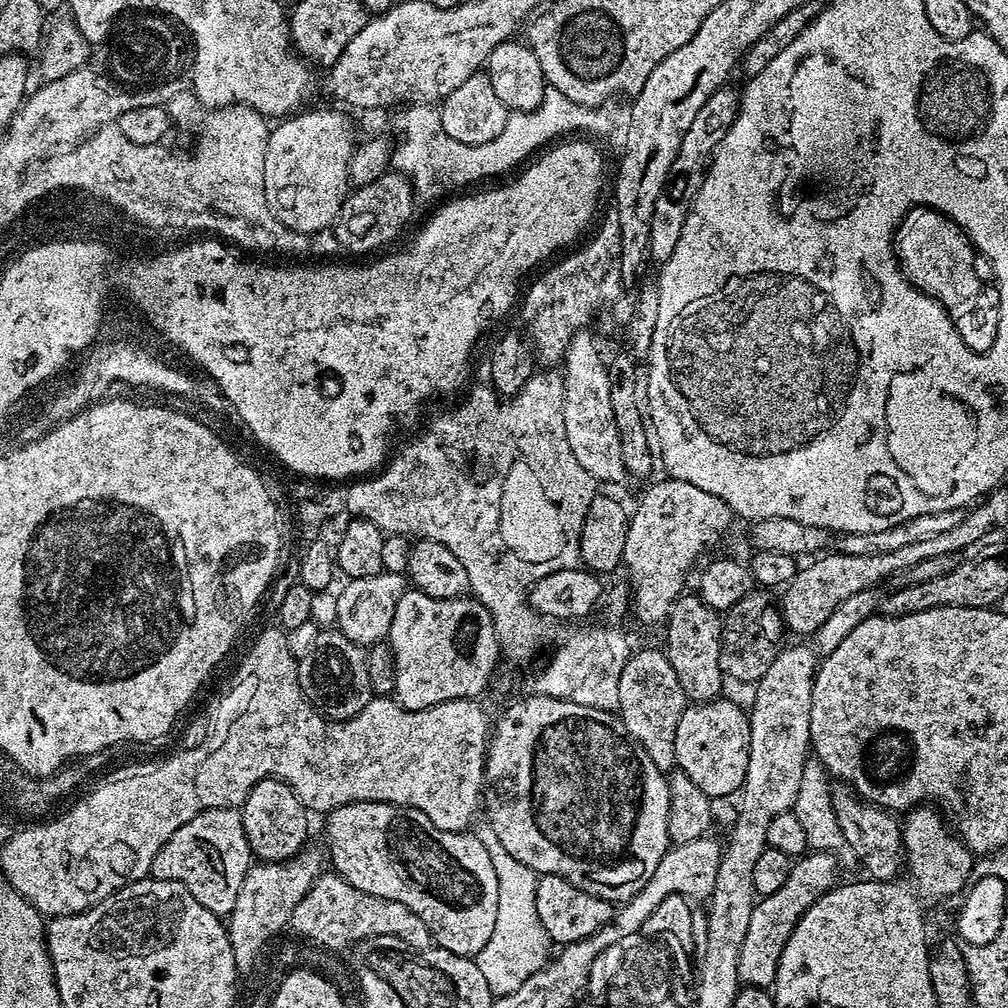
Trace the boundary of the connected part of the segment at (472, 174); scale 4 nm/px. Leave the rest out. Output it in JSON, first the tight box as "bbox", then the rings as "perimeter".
{"bbox":[392,87,604,201],"perimeter":[[[554,87],[545,91],[542,102],[534,110],[512,112],[506,122],[506,130],[502,130],[502,134],[498,134],[494,142],[486,142],[482,146],[466,146],[462,142],[454,142],[454,138],[450,138],[450,134],[442,130],[439,111],[427,103],[420,102],[415,106],[405,107],[403,112],[400,128],[404,133],[400,136],[400,145],[395,145],[392,164],[395,171],[403,172],[412,181],[412,190],[417,197],[424,199],[425,196],[428,200],[437,199],[436,201],[453,190],[464,190],[469,186],[479,185],[476,184],[479,180],[500,176],[511,168],[519,169],[529,157],[565,134],[580,134],[583,133],[580,132],[583,128],[596,132],[604,124],[599,111],[570,102],[566,94]]]}

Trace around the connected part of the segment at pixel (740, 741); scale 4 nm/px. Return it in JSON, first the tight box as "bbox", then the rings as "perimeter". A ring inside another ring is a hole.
{"bbox":[674,698,750,798],"perimeter":[[[717,698],[706,704],[689,703],[678,721],[678,734],[674,734],[676,768],[686,774],[699,790],[711,798],[732,798],[744,787],[746,766],[750,758],[750,722],[748,712],[732,700]]]}

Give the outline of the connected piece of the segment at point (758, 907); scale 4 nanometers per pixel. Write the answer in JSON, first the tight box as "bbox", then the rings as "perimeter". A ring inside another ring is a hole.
{"bbox":[738,851,838,989],"perimeter":[[[811,851],[799,857],[791,865],[789,877],[778,891],[769,896],[761,896],[750,914],[750,927],[746,929],[746,939],[742,942],[742,954],[738,954],[738,978],[741,985],[750,988],[771,989],[776,982],[778,962],[782,950],[794,930],[794,926],[814,906],[818,898],[837,887],[836,868],[838,860],[833,853]]]}

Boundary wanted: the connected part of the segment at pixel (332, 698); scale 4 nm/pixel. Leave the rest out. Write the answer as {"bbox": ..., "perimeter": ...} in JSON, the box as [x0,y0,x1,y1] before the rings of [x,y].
{"bbox":[296,630,374,720],"perimeter":[[[321,630],[311,653],[298,660],[296,669],[304,697],[333,720],[349,720],[374,699],[365,649],[338,630]]]}

